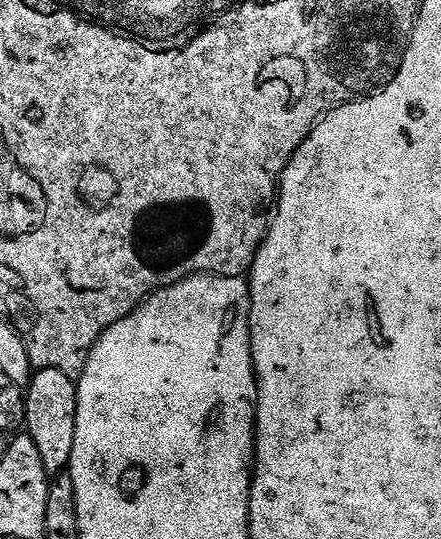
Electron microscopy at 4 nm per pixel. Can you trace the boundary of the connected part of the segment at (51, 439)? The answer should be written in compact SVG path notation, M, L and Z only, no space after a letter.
M57 368L35 370L31 385L25 390L26 423L25 432L37 444L37 452L41 455L41 464L45 464L48 476L64 473L71 465L73 456L73 436L77 436L77 382L72 375L57 372Z

